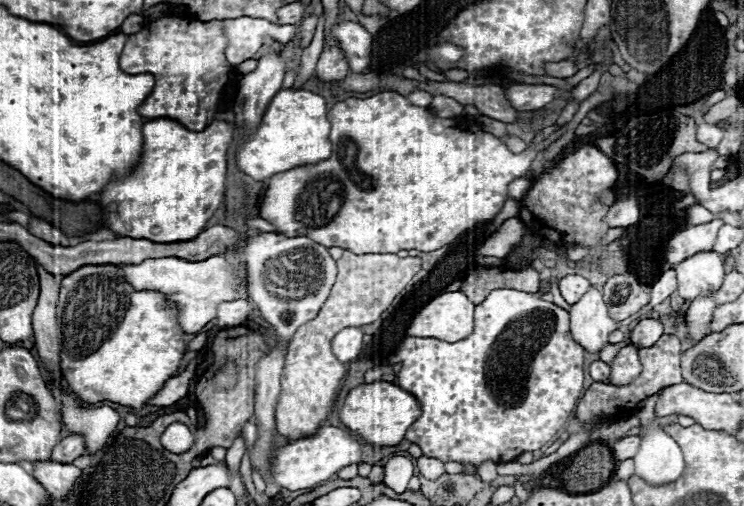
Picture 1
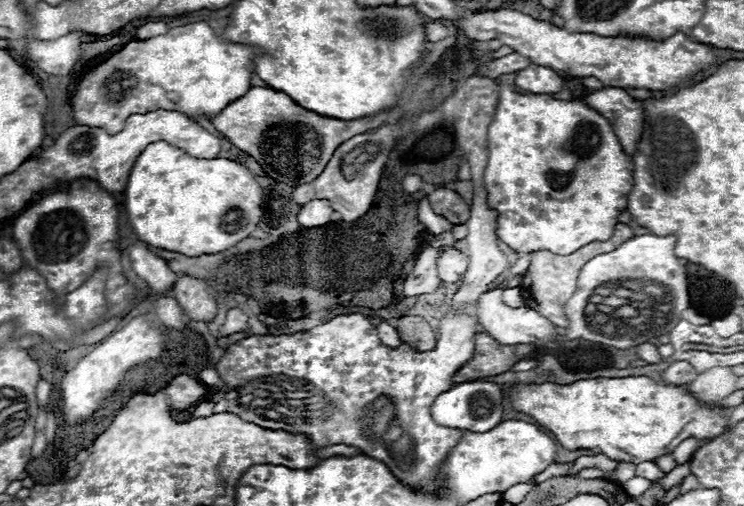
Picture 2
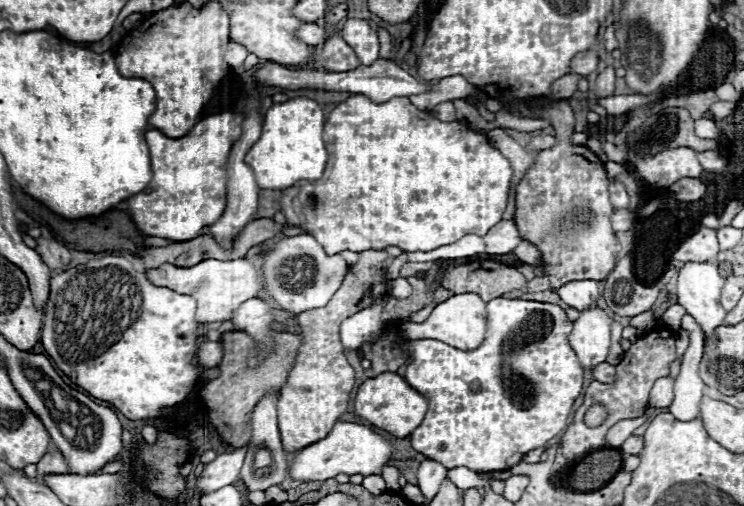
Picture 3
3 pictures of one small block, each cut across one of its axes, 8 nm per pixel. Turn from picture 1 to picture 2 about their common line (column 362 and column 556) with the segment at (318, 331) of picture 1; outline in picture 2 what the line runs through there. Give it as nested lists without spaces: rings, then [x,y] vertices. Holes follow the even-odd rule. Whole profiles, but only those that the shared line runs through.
[[[616,224],[614,228],[614,234],[610,240],[606,242],[592,242],[592,244],[586,244],[582,248],[578,248],[576,252],[568,254],[568,256],[560,256],[560,254],[552,254],[548,250],[540,250],[540,252],[530,252],[530,268],[528,272],[522,276],[522,284],[520,284],[520,292],[524,296],[524,304],[528,304],[530,308],[536,308],[544,318],[548,318],[554,326],[568,326],[568,320],[564,316],[564,304],[568,300],[568,296],[574,294],[576,290],[576,280],[578,280],[578,272],[580,268],[596,254],[600,252],[612,252],[612,248],[618,248],[620,244],[624,244],[626,240],[630,240],[634,234],[632,234],[632,228],[628,224]]]

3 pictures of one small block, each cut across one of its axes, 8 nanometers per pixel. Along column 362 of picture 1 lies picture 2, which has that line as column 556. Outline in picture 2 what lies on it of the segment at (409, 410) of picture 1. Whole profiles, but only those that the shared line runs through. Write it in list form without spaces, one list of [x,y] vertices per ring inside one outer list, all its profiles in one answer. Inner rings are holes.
[[[648,376],[636,378],[592,378],[592,380],[576,380],[572,384],[516,384],[508,390],[512,408],[532,416],[540,426],[548,428],[558,444],[566,450],[588,448],[606,454],[612,460],[640,464],[640,460],[654,460],[662,454],[672,452],[686,438],[718,438],[728,432],[728,416],[724,416],[722,408],[716,406],[700,406],[698,400],[684,392],[682,386],[660,384]]]

